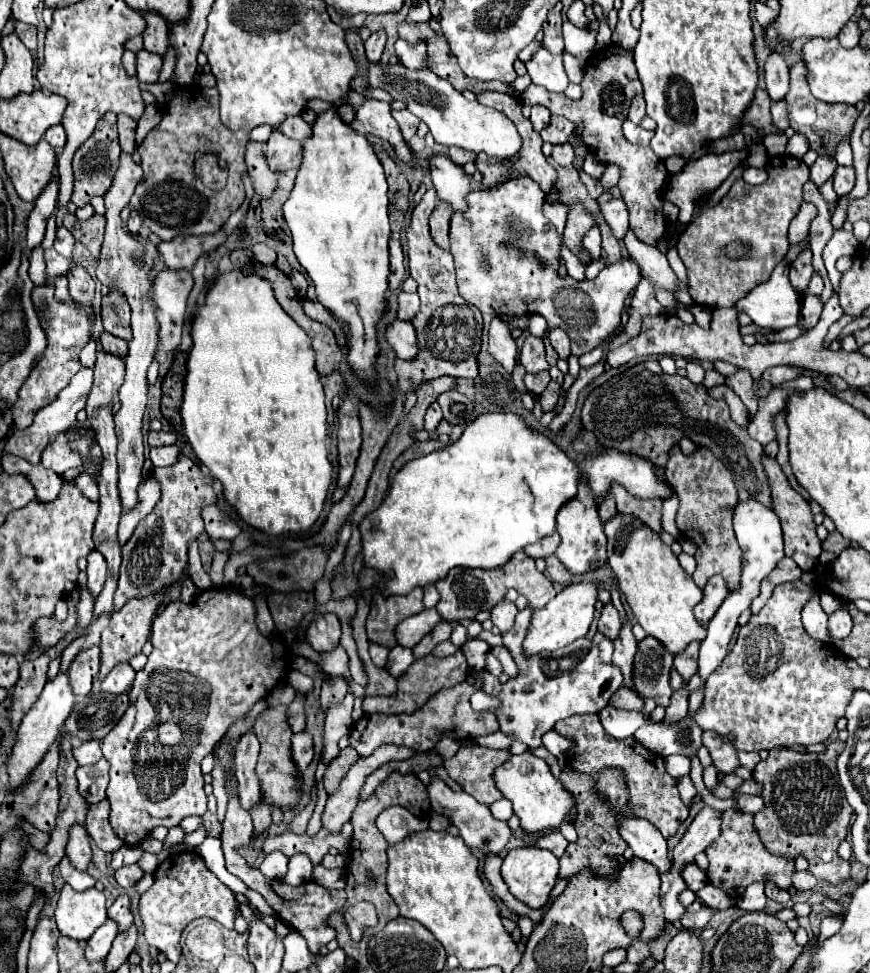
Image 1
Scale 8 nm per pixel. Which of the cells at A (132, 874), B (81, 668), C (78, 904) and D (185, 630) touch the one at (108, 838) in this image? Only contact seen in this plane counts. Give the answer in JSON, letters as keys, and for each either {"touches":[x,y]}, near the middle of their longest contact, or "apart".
{"A":"apart","B":"apart","C":"apart","D":{"touches":[110,823]}}

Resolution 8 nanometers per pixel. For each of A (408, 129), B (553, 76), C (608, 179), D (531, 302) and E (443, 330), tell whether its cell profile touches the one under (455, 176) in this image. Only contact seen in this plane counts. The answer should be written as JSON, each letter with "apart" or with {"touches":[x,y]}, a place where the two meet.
{"A":"apart","B":"apart","C":"apart","D":{"touches":[467,204]},"E":{"touches":[436,193]}}

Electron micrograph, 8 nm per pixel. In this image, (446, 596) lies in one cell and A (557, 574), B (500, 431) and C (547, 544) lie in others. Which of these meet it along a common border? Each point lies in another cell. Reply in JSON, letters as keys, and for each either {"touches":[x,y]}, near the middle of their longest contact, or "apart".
{"A":{"touches":[549,577]},"B":{"touches":[476,568]},"C":{"touches":[528,555]}}

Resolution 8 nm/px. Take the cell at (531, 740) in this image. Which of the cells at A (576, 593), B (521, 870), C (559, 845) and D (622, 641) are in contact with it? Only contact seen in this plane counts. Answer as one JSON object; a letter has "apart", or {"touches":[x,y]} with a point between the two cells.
{"A":{"touches":[555,650]},"B":"apart","C":"apart","D":{"touches":[620,670]}}

